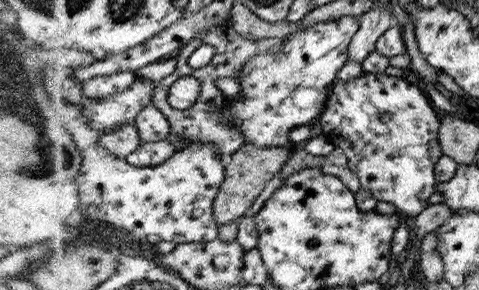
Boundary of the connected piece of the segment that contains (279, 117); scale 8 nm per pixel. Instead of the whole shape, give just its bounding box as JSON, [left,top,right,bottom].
[225,16,360,147]

